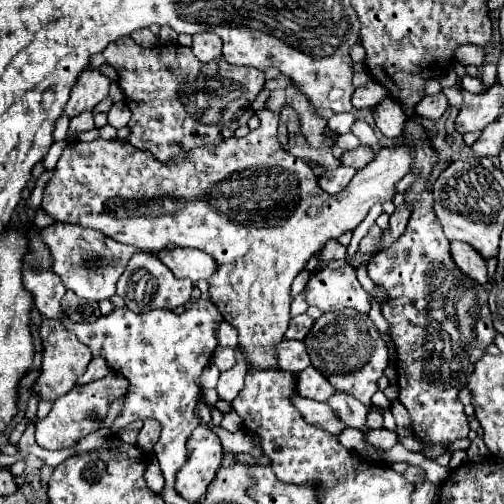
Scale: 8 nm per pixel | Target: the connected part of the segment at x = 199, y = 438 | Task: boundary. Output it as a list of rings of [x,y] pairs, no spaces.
[[[199,425],[187,443],[189,459],[179,469],[175,489],[189,503],[197,503],[213,481],[223,461],[223,447],[219,437],[207,425]]]

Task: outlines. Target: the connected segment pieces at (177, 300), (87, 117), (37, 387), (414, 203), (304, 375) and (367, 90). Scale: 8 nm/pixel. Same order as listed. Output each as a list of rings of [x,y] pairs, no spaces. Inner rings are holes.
[[[139,251],[131,257],[125,273],[121,275],[117,283],[117,295],[123,297],[125,305],[131,311],[151,311],[151,309],[175,309],[179,305],[185,305],[191,297],[193,283],[189,279],[177,279],[153,253]]]
[[[81,113],[77,117],[71,119],[71,125],[69,125],[69,133],[67,133],[67,141],[75,141],[79,133],[83,131],[89,131],[93,129],[93,113]]]
[[[43,319],[41,339],[45,345],[43,371],[33,385],[33,393],[39,393],[39,397],[43,401],[53,401],[53,399],[69,393],[77,385],[77,379],[85,373],[85,367],[89,365],[93,355],[91,355],[89,347],[85,347],[71,331],[65,331],[65,325],[59,319]]]
[[[407,119],[405,131],[411,139],[409,147],[415,153],[415,163],[413,163],[411,171],[421,173],[419,181],[415,181],[413,187],[405,195],[407,203],[413,207],[411,209],[413,213],[411,213],[411,219],[409,219],[407,229],[401,235],[401,239],[397,239],[397,243],[393,243],[393,247],[387,247],[379,255],[375,255],[371,259],[371,263],[367,265],[367,273],[377,285],[383,285],[391,297],[389,303],[383,305],[383,315],[389,321],[391,337],[395,339],[399,401],[409,411],[413,433],[423,443],[453,443],[457,439],[465,439],[469,433],[469,421],[467,421],[461,401],[457,399],[457,393],[461,391],[461,387],[465,387],[467,375],[473,373],[475,361],[481,359],[485,355],[487,345],[493,343],[495,329],[491,323],[489,307],[487,307],[485,287],[479,285],[477,281],[469,279],[467,275],[463,275],[457,269],[457,265],[453,263],[453,259],[449,255],[449,241],[445,239],[443,229],[433,213],[433,195],[427,191],[425,183],[437,161],[437,155],[431,149],[425,129],[419,123]]]
[[[307,367],[297,375],[297,393],[313,401],[327,401],[335,391],[315,367]]]
[[[369,81],[363,87],[357,87],[353,93],[353,107],[357,109],[365,109],[365,107],[375,107],[379,101],[383,101],[389,93],[385,91],[385,87],[381,87],[381,83],[377,81]]]

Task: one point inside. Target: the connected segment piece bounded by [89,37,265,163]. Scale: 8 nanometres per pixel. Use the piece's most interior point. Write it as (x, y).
(178, 103)

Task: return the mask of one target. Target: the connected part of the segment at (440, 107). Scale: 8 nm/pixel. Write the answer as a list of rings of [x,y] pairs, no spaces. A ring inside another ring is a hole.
[[[439,93],[439,95],[425,95],[421,103],[415,107],[415,113],[425,119],[441,119],[447,109],[449,109],[447,97]]]

